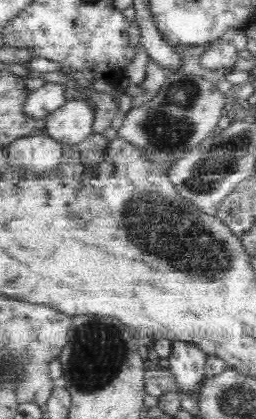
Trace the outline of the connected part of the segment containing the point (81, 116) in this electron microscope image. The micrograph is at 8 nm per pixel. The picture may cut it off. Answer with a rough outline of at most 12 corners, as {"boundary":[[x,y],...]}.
{"boundary":[[66,100],[46,116],[44,133],[76,148],[93,133],[94,108]]}

